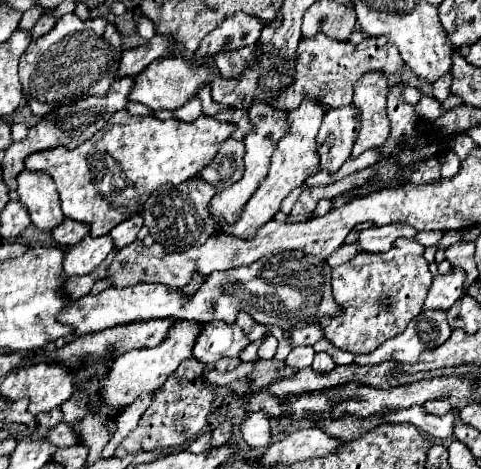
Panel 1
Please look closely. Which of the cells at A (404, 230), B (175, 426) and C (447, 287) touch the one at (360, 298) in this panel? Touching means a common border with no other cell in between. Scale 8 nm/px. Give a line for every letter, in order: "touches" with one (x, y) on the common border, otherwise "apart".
A: touches (390, 248)
B: apart
C: touches (426, 294)

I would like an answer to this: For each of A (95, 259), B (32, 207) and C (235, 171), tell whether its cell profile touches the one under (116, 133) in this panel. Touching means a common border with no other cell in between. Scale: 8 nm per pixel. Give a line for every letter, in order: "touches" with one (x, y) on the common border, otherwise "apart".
A: touches (97, 236)
B: touches (54, 185)
C: touches (214, 156)

